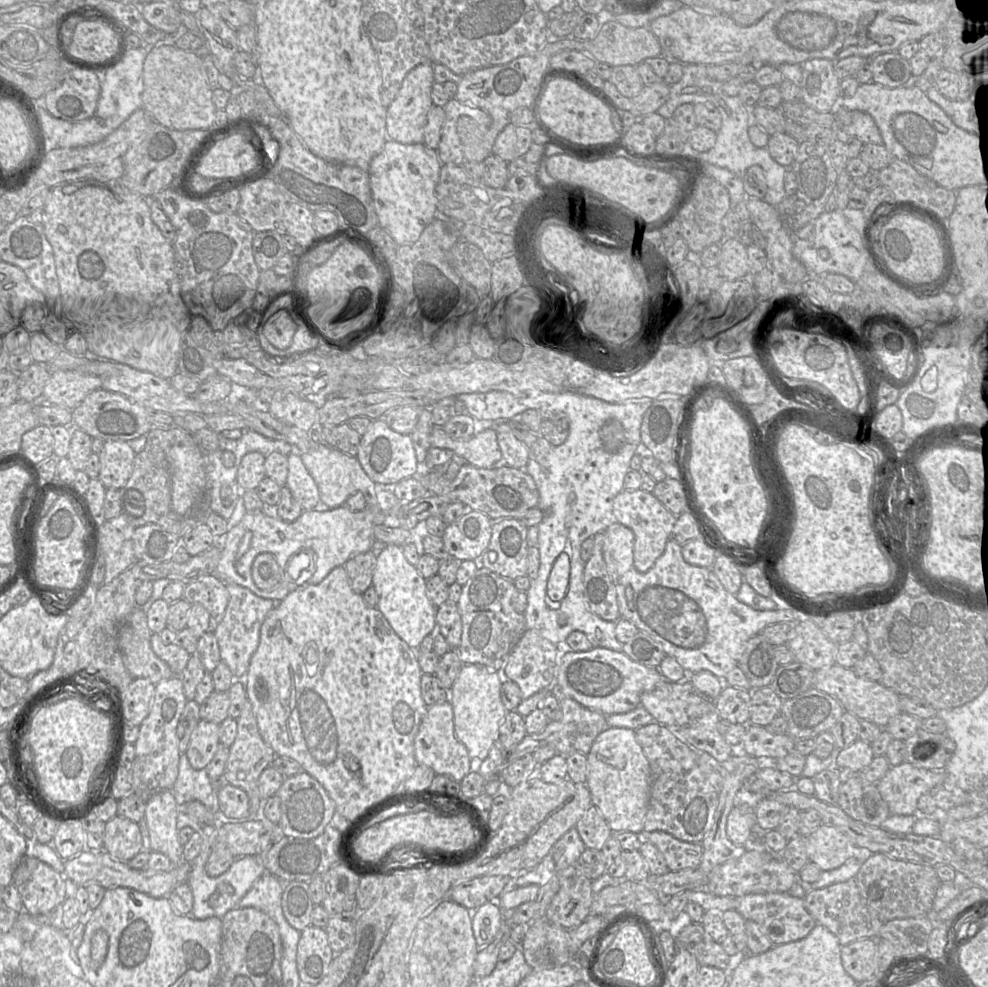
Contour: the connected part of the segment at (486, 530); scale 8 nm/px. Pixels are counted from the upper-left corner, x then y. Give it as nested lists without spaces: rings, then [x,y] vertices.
[[[467,509],[458,520],[446,526],[442,540],[449,555],[458,561],[480,560],[492,536],[493,519]]]

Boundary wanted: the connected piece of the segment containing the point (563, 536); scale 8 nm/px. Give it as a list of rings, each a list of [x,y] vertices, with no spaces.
[[[528,390],[521,394],[507,391],[489,391],[463,393],[456,396],[465,402],[468,414],[484,425],[496,422],[508,422],[518,418],[528,409],[559,410],[569,418],[569,435],[564,443],[553,446],[547,456],[547,469],[541,466],[529,448],[529,460],[526,472],[532,476],[539,492],[538,508],[543,512],[543,520],[538,525],[538,550],[540,566],[538,575],[531,580],[527,591],[528,605],[524,612],[527,630],[537,630],[543,637],[557,646],[566,649],[565,642],[573,631],[583,632],[593,647],[603,647],[614,651],[622,651],[623,643],[616,638],[617,621],[606,621],[593,613],[584,595],[584,566],[581,559],[582,543],[599,532],[604,532],[616,522],[613,513],[614,498],[624,490],[624,477],[630,469],[630,461],[641,441],[641,424],[645,412],[652,405],[649,397],[632,398],[625,402],[609,403],[602,399],[577,393],[572,390],[547,392]]]

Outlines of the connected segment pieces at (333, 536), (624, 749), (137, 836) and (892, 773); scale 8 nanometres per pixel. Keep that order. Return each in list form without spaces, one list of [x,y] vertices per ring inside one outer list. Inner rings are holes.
[[[264,503],[264,507],[261,511],[247,511],[238,524],[228,529],[223,537],[221,556],[213,575],[217,575],[224,582],[233,582],[245,587],[259,597],[280,602],[292,591],[304,589],[309,585],[320,583],[333,568],[344,566],[352,556],[374,549],[376,540],[373,530],[377,525],[397,527],[395,526],[395,522],[393,522],[391,518],[388,518],[388,516],[381,511],[379,506],[367,506],[362,511],[352,511],[346,505],[337,508],[329,508],[320,503],[313,510],[304,510],[295,521],[286,522],[275,515],[274,506],[267,506]],[[300,551],[312,551],[314,553],[313,559],[316,569],[306,582],[302,585],[297,585],[295,582],[290,582],[286,579],[284,569],[287,561]],[[264,552],[272,553],[281,569],[282,579],[273,589],[260,589],[255,585],[252,579],[252,563],[258,554]]]
[[[608,727],[596,737],[587,754],[586,785],[592,805],[600,811],[612,833],[642,833],[650,799],[651,771],[635,730]]]
[[[116,815],[106,822],[103,849],[113,858],[128,862],[143,849],[139,824]]]
[[[904,761],[890,767],[877,782],[877,788],[887,803],[890,815],[918,814],[918,801],[928,792],[934,792],[945,780],[945,770],[928,770]]]

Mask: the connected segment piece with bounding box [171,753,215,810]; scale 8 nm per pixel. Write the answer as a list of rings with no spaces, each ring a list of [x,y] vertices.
[[[185,753],[180,755],[178,777],[171,788],[179,807],[192,800],[211,808],[215,802],[215,784],[210,780],[206,769],[195,770]]]

